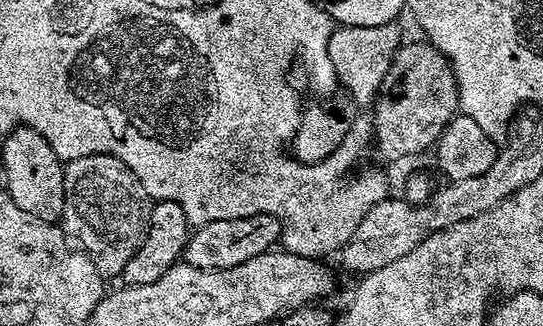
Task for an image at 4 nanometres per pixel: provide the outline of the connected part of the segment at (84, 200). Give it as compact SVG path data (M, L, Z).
M93 154L65 163L62 175L64 208L60 225L63 231L92 260L103 280L117 279L124 264L128 264L128 260L136 256L140 244L144 244L152 200L134 173L110 154Z

